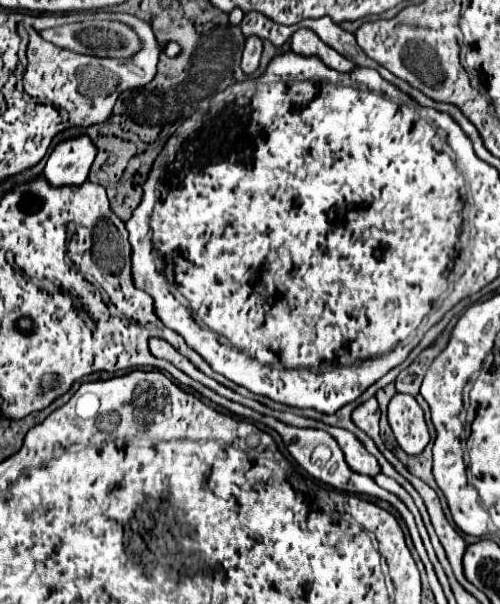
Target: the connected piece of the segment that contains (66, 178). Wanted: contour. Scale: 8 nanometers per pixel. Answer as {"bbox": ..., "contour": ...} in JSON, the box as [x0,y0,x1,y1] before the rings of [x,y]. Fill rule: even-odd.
{"bbox":[44,133,96,185],"contour":[[[86,133],[64,139],[50,153],[44,175],[52,185],[80,185],[88,179],[88,171],[96,153],[96,145]]]}

